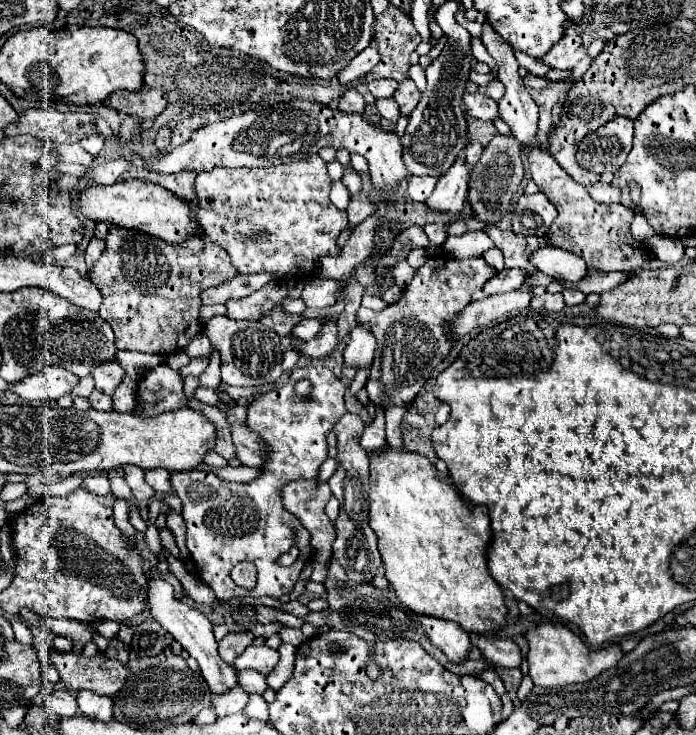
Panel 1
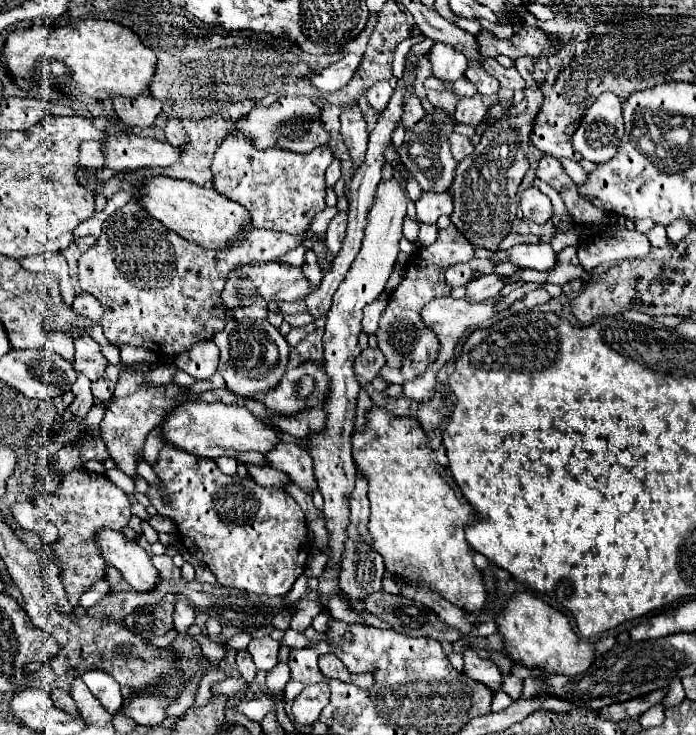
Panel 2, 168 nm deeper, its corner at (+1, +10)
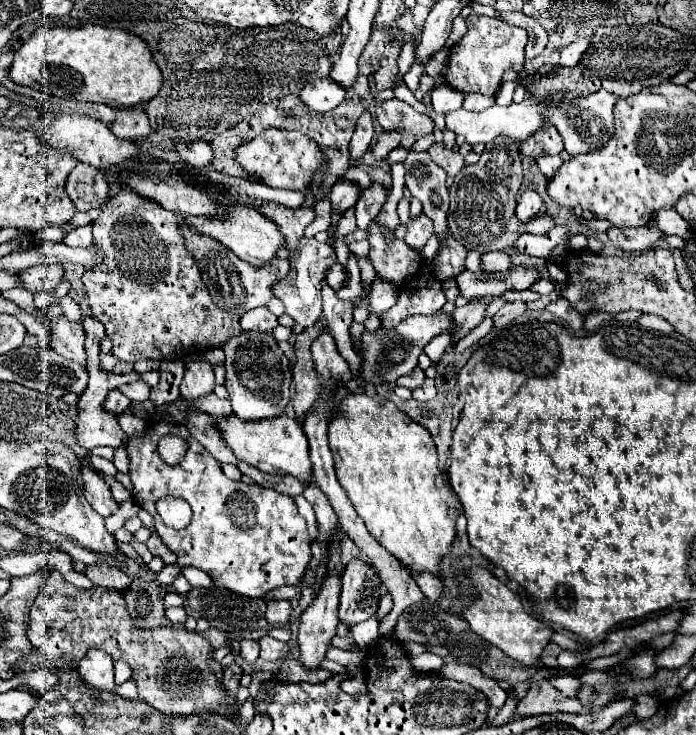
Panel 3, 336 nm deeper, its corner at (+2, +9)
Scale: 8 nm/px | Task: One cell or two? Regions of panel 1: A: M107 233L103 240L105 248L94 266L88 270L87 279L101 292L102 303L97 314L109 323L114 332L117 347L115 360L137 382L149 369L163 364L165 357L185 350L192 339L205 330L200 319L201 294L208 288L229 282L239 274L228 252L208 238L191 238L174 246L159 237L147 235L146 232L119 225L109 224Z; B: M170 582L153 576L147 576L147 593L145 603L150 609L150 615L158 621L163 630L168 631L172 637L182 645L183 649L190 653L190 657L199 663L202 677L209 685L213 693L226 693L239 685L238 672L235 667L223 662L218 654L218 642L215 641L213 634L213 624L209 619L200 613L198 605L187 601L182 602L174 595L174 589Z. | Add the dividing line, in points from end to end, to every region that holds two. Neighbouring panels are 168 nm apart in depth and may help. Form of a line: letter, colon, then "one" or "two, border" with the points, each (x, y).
A: two, border (117, 350), (136, 350), (160, 354), (164, 357)
B: one

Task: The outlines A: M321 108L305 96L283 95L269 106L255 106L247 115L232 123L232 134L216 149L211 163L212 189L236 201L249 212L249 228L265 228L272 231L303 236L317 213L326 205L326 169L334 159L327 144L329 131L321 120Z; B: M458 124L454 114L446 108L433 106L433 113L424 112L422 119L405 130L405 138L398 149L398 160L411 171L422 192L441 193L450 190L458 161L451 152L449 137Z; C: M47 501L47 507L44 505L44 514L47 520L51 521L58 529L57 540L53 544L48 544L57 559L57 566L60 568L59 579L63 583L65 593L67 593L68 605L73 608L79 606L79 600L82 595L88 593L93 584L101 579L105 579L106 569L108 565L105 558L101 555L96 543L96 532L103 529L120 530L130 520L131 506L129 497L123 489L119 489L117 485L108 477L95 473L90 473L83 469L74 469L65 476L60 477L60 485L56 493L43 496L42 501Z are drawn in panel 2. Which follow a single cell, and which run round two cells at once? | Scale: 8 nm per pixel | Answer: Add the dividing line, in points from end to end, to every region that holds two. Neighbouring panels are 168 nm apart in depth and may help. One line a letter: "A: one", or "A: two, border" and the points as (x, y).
A: two, border (232, 134), (242, 133), (257, 149), (274, 147), (306, 153), (315, 146), (326, 146)
B: one
C: one

